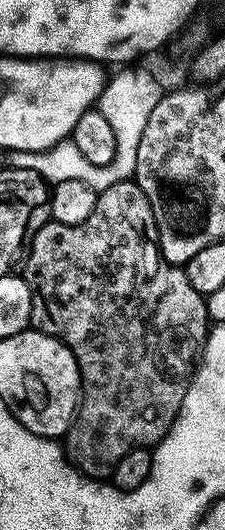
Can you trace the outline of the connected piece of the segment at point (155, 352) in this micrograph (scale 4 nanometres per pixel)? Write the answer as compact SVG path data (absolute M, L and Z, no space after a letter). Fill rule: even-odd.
M123 179L119 183L109 185L104 191L98 192L93 205L93 213L85 217L77 225L65 225L54 221L47 221L44 227L36 226L29 239L31 252L27 255L27 271L25 278L31 294L31 327L34 330L51 335L59 339L73 353L79 366L79 381L81 394L79 396L79 410L76 411L71 427L65 436L65 454L71 460L71 466L86 475L89 479L106 480L114 472L117 461L125 457L133 448L154 448L167 436L179 415L181 405L185 401L185 393L189 393L191 384L195 382L196 370L203 358L209 334L209 316L207 314L207 300L193 289L189 277L182 266L168 263L159 250L159 229L155 225L155 214L149 197L131 179Z

